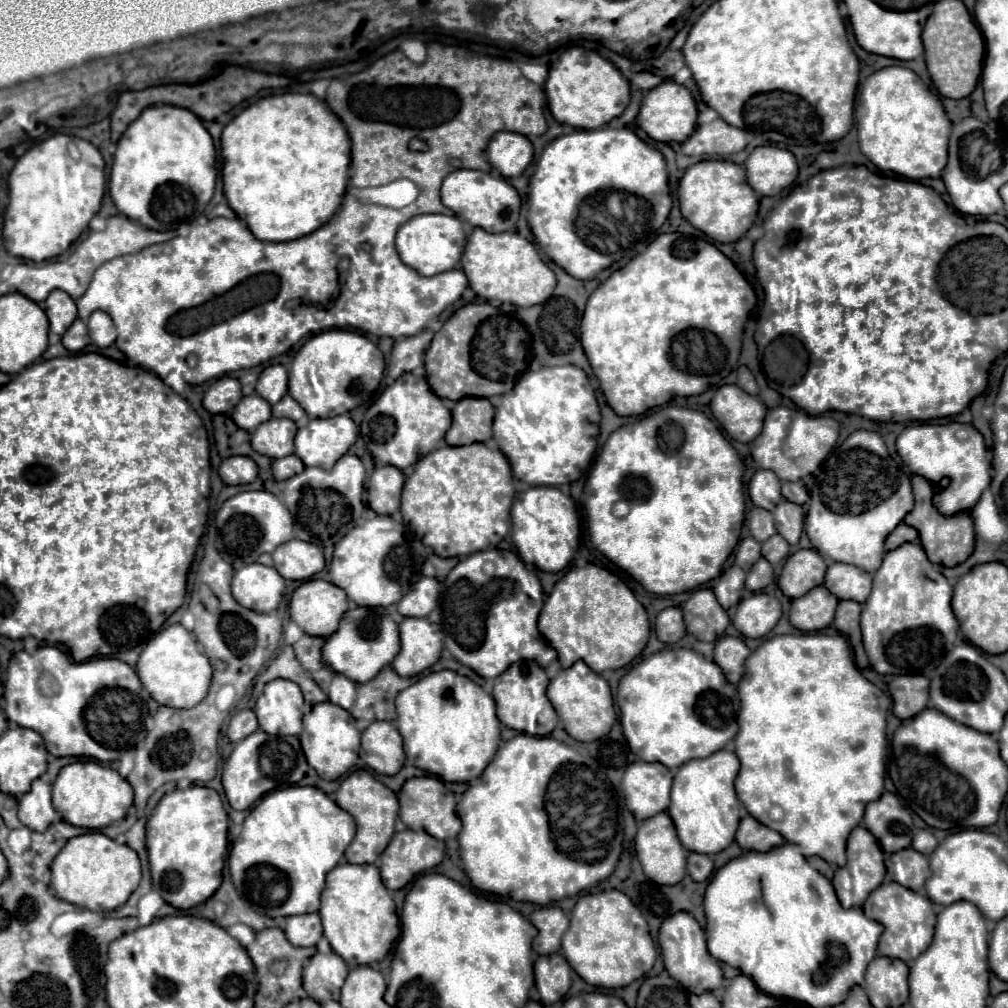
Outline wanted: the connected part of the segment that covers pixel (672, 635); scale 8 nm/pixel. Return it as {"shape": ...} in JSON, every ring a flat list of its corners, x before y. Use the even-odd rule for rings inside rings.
{"shape":[[665,608,655,620,657,638,665,644,675,644,685,636,685,624,681,608]]}

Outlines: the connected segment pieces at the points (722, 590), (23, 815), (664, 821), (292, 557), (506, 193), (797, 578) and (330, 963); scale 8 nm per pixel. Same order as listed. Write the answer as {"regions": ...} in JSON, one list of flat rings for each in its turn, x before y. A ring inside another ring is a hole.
{"regions":[[[737,566,727,568,719,576,713,592,715,592,719,604,725,610,731,608,731,606,735,606,741,600,741,596,743,596,743,582,745,582,745,572,741,568,737,568]],[[37,778,31,790,19,798,19,820,35,832,45,832,59,820,51,804,51,782,47,778]],[[661,812,641,824,635,836,635,850,637,858,643,866,643,872,647,878,651,878,657,884,677,884,685,876,685,864,687,864,687,850,681,846,673,820,667,812]],[[289,540,273,552,277,572,287,580,309,580,325,568,323,550,303,540]],[[455,170,443,180,441,200,471,226,479,226,487,232,515,232,521,198,505,178,497,178,481,170]],[[799,550,787,558,779,576,779,588,789,598,803,596,809,588,823,584,825,568,827,564,817,550]],[[335,952,315,954,309,964,303,968,303,988,309,998,319,1004,327,1000,339,1000,341,984,347,976,347,964]]]}

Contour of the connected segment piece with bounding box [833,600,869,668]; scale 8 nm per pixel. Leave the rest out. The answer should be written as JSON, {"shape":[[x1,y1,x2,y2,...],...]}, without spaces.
{"shape":[[841,600,835,612,835,628,847,636,849,644,853,646,855,652,855,662,859,668,867,668,867,656,863,650,863,642,861,642,861,628,859,628,859,616,861,616,861,604,853,602,853,600]]}

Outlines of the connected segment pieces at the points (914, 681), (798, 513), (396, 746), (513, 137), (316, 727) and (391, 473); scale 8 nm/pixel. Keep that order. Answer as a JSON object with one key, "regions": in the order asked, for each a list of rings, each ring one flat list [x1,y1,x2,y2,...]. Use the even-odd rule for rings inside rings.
{"regions":[[[921,674,917,676,895,676,889,682,889,694,893,698,893,714,901,720,913,718,927,706,929,700,929,680]],[[783,500,773,510,773,516,775,516,775,528,777,528,777,532,789,544,797,544,799,542,799,536,803,532,803,520,805,520,803,508,799,504,793,504,789,500]],[[393,722,369,724,361,734,361,758,377,774,393,776,403,768,403,740]],[[497,132,487,150,487,160,505,178,521,176,533,160,533,144,517,132]],[[331,702,315,704,311,712,303,716,303,732,299,740,309,766,315,768,323,780,337,780,357,762,359,730,355,728,355,718]],[[377,466,369,478,367,502,377,514,393,514,401,504,405,474,393,466]]]}

